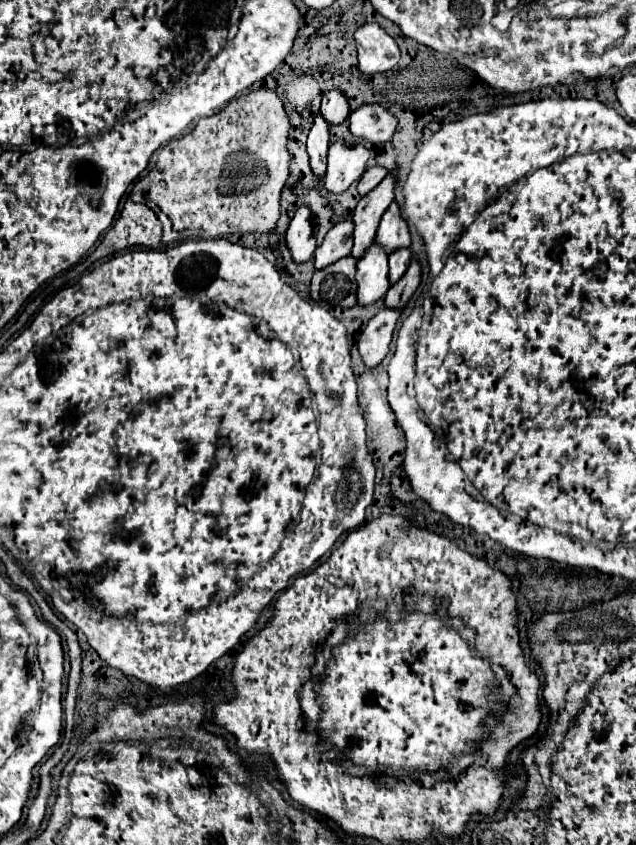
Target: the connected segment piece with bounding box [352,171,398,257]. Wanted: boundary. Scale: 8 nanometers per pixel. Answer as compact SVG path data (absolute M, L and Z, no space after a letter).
M390 171L384 181L372 189L372 193L364 195L356 209L354 209L354 249L352 249L352 257L358 257L364 247L368 247L374 237L376 237L376 229L380 223L382 213L388 209L388 205L394 201L394 189L396 189L396 181L398 181L398 173Z

